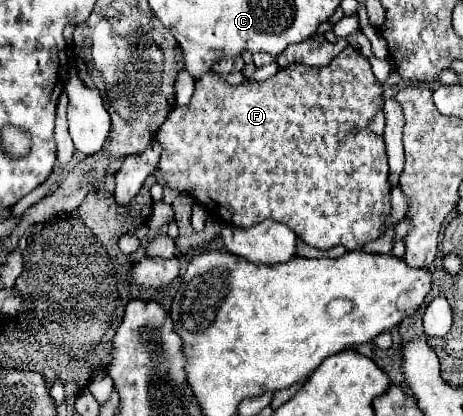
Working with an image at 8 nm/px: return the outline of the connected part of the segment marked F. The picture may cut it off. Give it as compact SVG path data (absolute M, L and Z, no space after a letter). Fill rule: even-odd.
M345 47L325 67L311 67L311 65L303 65L303 63L293 63L293 65L281 69L275 77L271 77L271 79L267 79L263 83L245 81L241 85L229 85L219 75L207 73L199 81L195 81L195 93L193 93L191 103L187 105L187 109L185 107L175 107L169 113L167 121L159 129L157 141L163 147L161 161L159 161L159 171L161 171L165 183L171 189L177 189L181 193L191 195L195 201L203 203L209 209L209 213L215 213L216 218L226 224L248 228L265 221L265 219L271 219L271 221L279 221L279 223L289 225L311 247L331 249L335 245L343 245L349 251L351 249L361 249L367 241L373 241L373 239L379 237L383 217L387 217L387 209L391 209L391 205L389 205L391 187L389 187L389 181L387 181L389 167L387 167L387 153L385 153L383 137L367 131L369 121L377 113L379 93L381 93L381 87L379 87L377 79L373 77L369 59L363 57L353 47Z

